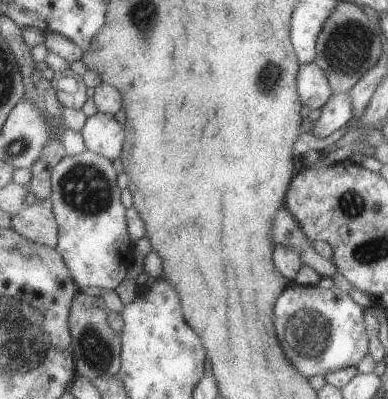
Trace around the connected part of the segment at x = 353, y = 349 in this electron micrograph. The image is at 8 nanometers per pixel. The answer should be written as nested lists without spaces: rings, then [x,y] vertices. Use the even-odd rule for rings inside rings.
[[[289,282],[274,301],[273,325],[280,348],[294,370],[309,379],[333,370],[356,367],[368,352],[364,308],[336,287],[298,286]]]

